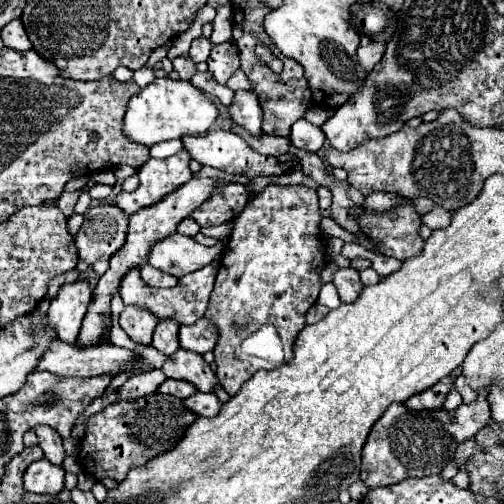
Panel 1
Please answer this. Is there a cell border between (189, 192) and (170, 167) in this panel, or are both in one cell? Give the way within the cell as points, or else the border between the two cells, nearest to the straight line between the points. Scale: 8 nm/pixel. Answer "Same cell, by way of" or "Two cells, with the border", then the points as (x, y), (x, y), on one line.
Two cells, with the border (136, 213), (137, 210), (161, 201), (161, 198), (164, 198), (168, 193), (172, 193), (174, 189), (184, 185), (185, 182), (190, 181), (193, 176)

